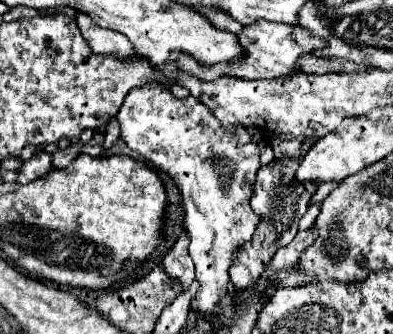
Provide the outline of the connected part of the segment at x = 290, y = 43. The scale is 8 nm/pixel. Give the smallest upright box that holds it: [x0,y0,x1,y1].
[173,21,327,81]

